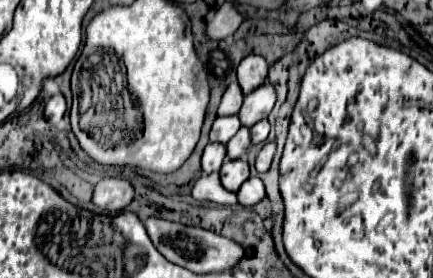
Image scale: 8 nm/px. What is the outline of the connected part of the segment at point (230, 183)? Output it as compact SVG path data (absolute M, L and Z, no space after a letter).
M234 159L234 161L226 161L220 169L220 177L222 177L222 185L228 191L238 191L240 185L250 177L250 167L246 161L242 159Z

